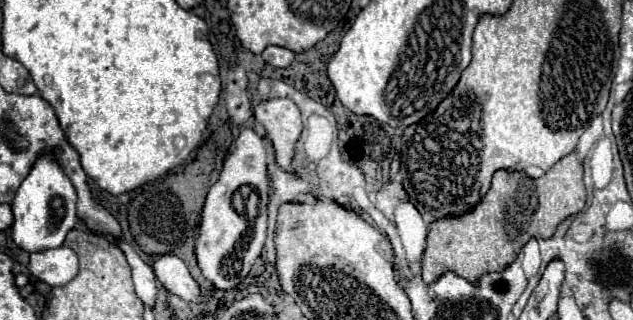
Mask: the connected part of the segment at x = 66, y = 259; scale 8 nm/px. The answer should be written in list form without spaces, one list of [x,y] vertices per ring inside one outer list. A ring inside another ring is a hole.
[[[69,247],[43,249],[37,253],[31,253],[31,261],[27,267],[37,279],[49,285],[65,285],[79,271],[77,253]]]

